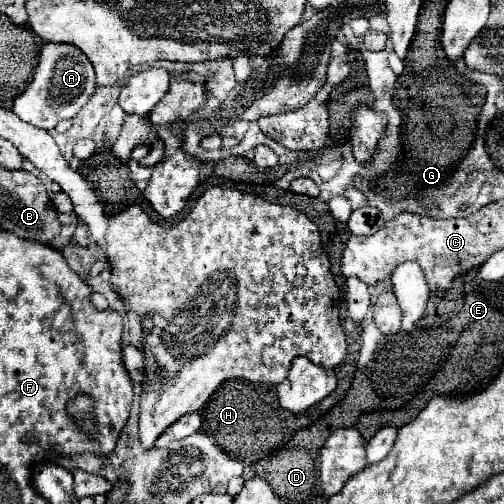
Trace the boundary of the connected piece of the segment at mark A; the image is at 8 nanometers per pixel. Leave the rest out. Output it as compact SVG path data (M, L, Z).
M43 44L39 64L27 90L13 100L13 112L23 120L43 130L53 130L59 120L73 118L95 92L95 72L87 56L69 44Z

